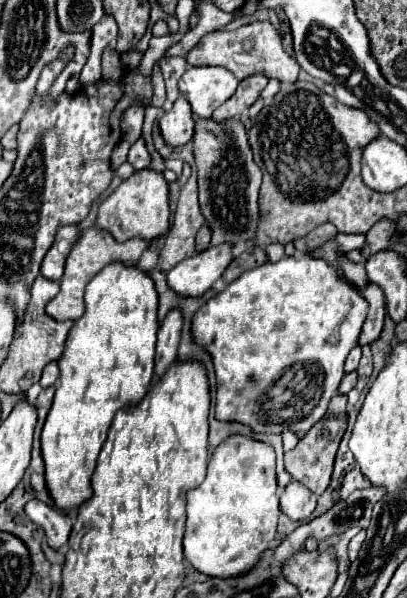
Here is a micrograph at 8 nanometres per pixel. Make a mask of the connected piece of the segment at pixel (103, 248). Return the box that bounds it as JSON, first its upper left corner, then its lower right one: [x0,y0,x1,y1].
[46,227,146,321]

